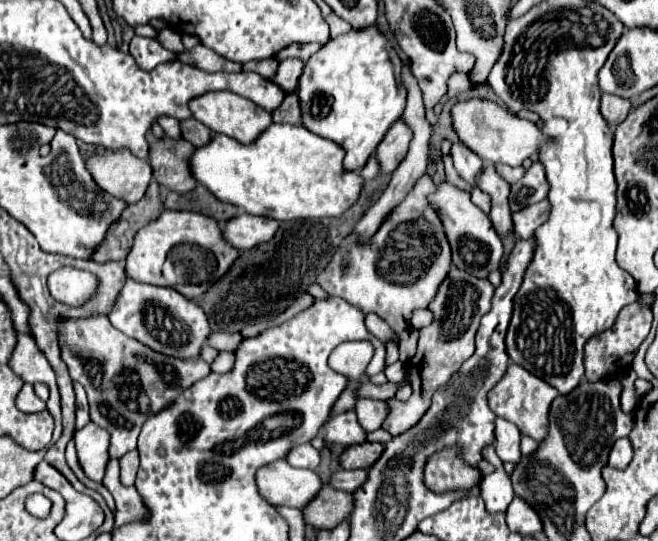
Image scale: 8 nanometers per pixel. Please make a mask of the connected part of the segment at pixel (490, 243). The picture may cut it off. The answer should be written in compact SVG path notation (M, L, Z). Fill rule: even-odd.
M443 181L437 191L429 197L431 205L439 211L439 217L445 225L445 233L447 239L451 243L453 249L453 265L467 271L469 275L475 275L479 279L487 279L487 275L493 269L501 267L501 259L503 259L503 243L497 235L497 231L493 229L491 219L471 203L469 193L449 185L447 181Z

